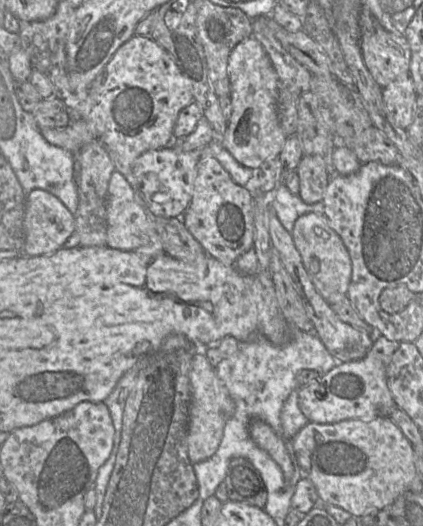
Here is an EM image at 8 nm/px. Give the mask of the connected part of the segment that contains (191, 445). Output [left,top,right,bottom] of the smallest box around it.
[187,351,235,463]

